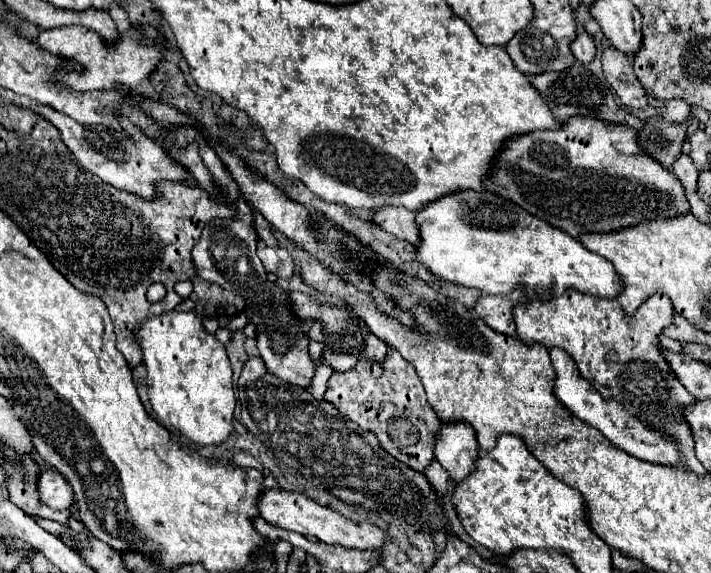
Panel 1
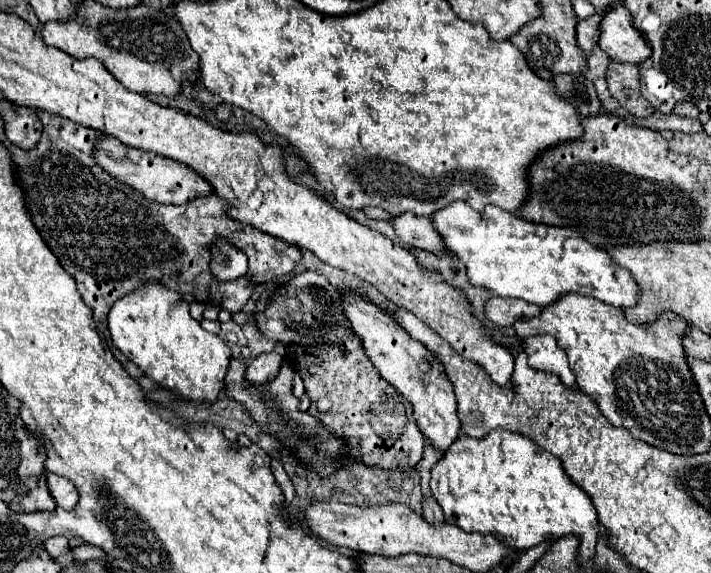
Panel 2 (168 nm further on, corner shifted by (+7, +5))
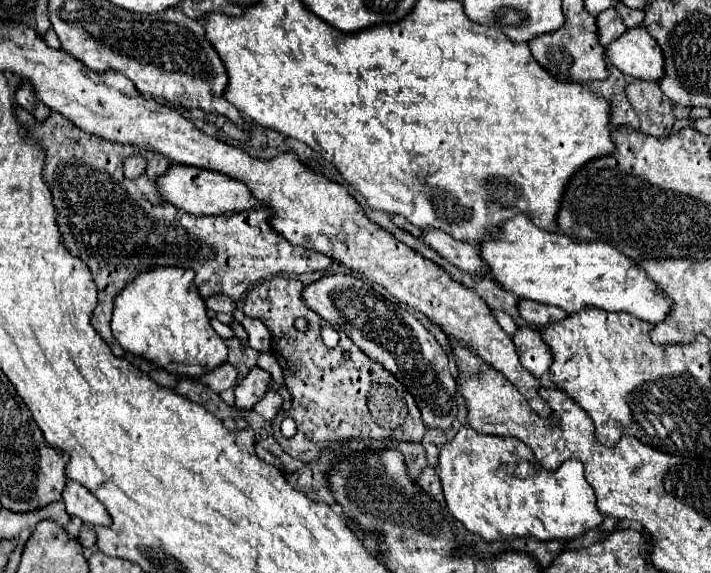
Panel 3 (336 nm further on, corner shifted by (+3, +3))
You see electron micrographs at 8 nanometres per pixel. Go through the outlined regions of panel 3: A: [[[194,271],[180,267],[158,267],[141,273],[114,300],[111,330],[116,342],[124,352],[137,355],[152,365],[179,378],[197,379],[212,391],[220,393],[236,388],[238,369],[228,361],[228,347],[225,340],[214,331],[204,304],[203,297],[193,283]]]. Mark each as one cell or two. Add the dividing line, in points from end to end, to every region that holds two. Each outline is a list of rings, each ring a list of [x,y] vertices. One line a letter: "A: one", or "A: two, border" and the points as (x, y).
A: two, border (226, 362), (206, 372), (198, 379)

